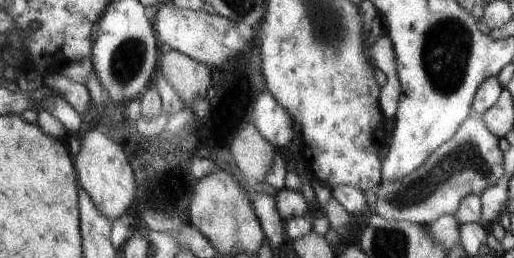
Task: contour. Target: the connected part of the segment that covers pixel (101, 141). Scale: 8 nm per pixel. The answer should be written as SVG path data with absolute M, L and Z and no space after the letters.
M89 130L81 133L81 151L73 156L78 177L78 185L82 187L95 209L107 220L116 220L126 213L135 198L135 179L129 159L123 149L101 131Z

